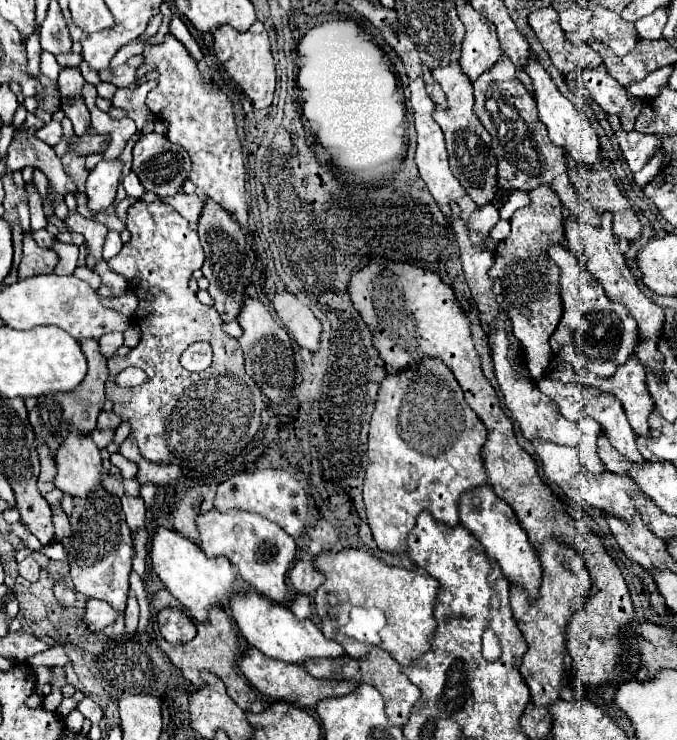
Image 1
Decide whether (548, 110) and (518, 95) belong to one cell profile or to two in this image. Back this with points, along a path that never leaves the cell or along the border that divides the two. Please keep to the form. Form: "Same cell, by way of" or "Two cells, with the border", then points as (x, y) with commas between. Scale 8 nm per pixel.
Two cells, with the border (532, 95), (536, 101), (540, 124), (545, 125), (550, 142), (562, 147), (566, 154)

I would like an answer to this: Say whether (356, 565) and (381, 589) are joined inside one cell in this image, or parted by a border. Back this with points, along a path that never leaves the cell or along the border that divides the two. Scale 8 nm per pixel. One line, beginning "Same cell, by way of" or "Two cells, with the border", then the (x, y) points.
Same cell, by way of (369, 574)

